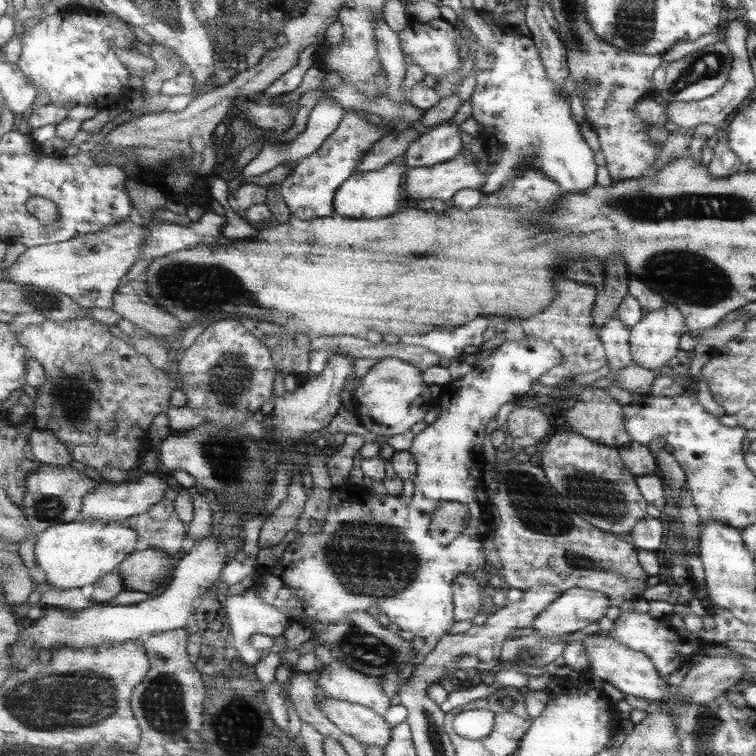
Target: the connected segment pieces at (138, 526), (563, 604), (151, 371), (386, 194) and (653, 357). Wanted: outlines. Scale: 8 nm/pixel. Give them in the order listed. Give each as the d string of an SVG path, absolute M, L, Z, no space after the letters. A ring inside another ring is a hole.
M167 500L153 505L145 514L132 516L128 522L139 533L137 550L157 548L171 556L181 550L189 529L179 518L175 504Z
M569 588L561 591L557 598L531 621L531 628L542 637L558 637L577 632L591 626L610 605L607 596L601 592L583 588Z
M88 317L84 320L59 323L46 320L43 325L31 326L18 335L18 342L28 349L47 372L45 386L37 392L35 420L40 430L49 430L65 441L73 459L91 467L99 479L121 483L129 480L131 472L142 467L144 455L151 450L149 428L153 418L171 408L171 394L182 391L182 382L176 377L155 367L150 359L117 335L100 321Z
M403 160L396 163L389 162L379 170L352 174L335 195L335 214L349 218L371 219L383 218L394 214L399 209L399 184L401 174L406 172L407 166Z
M664 302L663 308L651 310L651 313L643 312L642 318L634 326L629 327L628 348L630 358L640 368L657 372L660 367L670 363L678 350L678 341L684 332L684 321L679 310Z

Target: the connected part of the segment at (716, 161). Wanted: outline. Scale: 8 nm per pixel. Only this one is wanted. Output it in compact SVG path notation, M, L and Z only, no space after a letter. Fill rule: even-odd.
M723 128L720 132L715 133L710 143L713 157L705 166L705 169L709 171L709 175L713 175L715 178L733 175L742 169L739 159L727 145L727 134L728 128Z

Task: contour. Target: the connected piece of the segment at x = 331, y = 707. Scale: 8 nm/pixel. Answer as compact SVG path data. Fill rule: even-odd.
M323 699L320 709L345 734L361 741L365 748L376 746L383 750L389 742L391 725L368 706L344 700Z

